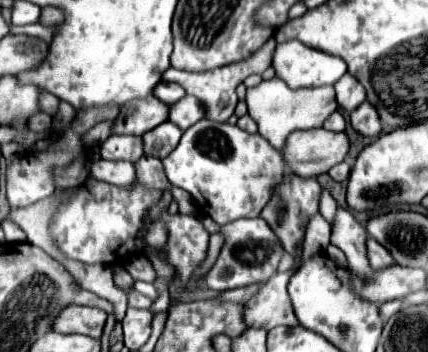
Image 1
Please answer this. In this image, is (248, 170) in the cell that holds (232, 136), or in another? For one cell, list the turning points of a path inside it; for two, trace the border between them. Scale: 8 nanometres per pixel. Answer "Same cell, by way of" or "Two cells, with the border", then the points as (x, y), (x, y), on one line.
Same cell, by way of (252, 163)

